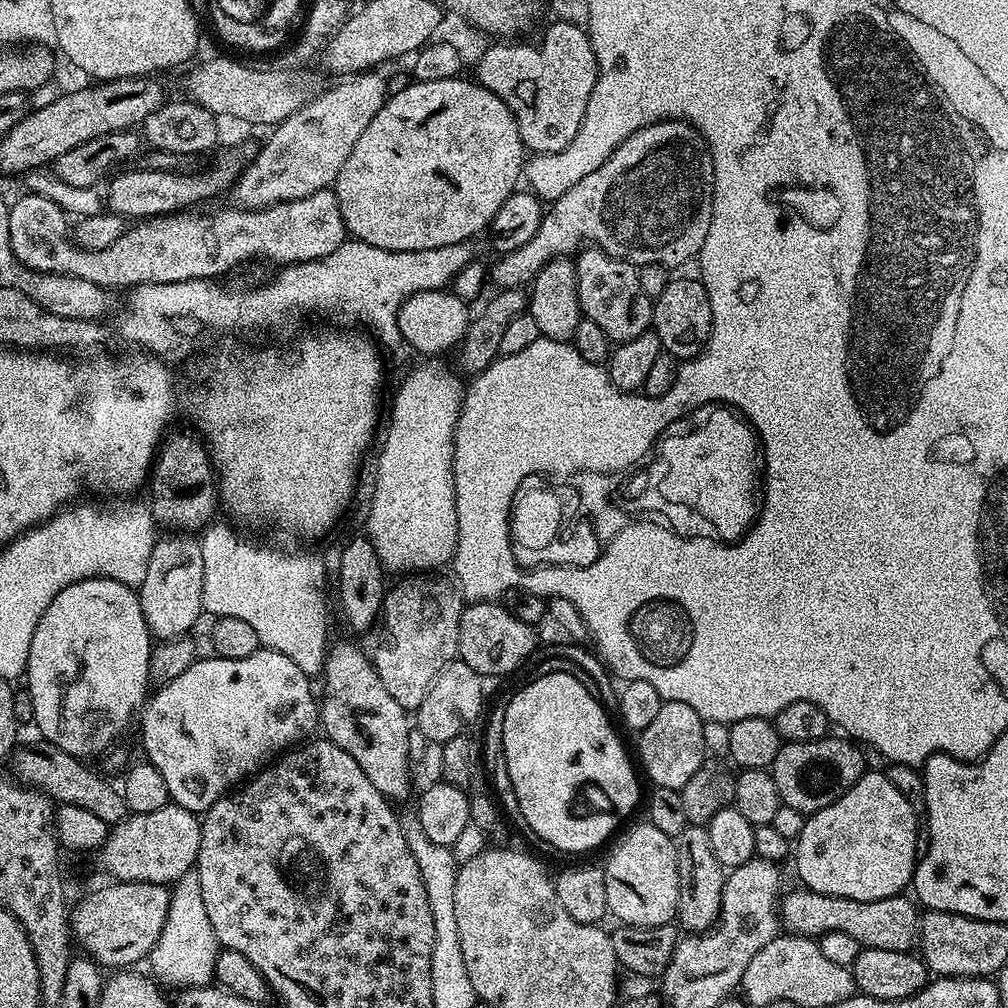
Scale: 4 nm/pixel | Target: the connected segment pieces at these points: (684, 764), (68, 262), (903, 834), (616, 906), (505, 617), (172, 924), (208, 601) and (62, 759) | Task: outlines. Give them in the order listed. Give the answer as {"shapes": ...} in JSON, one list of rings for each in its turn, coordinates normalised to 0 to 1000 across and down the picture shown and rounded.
{"shapes":[[[[661,694],[657,704],[653,704],[649,716],[645,716],[645,720],[641,720],[641,724],[637,724],[633,728],[633,734],[635,734],[635,754],[633,750],[633,758],[637,766],[637,761],[639,761],[640,768],[648,774],[646,777],[650,781],[673,784],[677,780],[681,780],[681,776],[685,776],[685,771],[688,769],[688,764],[692,764],[692,760],[696,760],[696,756],[700,753],[700,743],[696,732],[698,715],[688,704],[688,700],[681,700],[681,696]]],[[[320,187],[304,196],[279,198],[265,202],[262,206],[240,206],[229,204],[214,210],[211,214],[187,214],[190,212],[172,212],[154,220],[143,220],[140,226],[128,225],[117,240],[109,240],[105,248],[84,250],[78,242],[63,234],[64,211],[58,208],[56,202],[42,200],[36,192],[20,194],[11,199],[8,208],[10,220],[10,248],[23,266],[35,270],[49,270],[59,274],[85,276],[108,288],[126,287],[137,282],[153,280],[181,280],[182,278],[208,278],[218,276],[221,270],[242,262],[245,258],[271,258],[274,264],[299,262],[319,256],[331,248],[343,237],[343,227],[339,220],[339,208],[335,208],[335,198],[329,187]]],[[[858,765],[839,788],[835,788],[823,800],[805,807],[796,819],[796,827],[788,834],[790,865],[799,882],[816,889],[847,891],[851,895],[867,895],[871,891],[892,889],[897,880],[906,876],[911,850],[909,847],[909,826],[911,812],[903,804],[903,796],[891,788],[877,766]]],[[[636,815],[621,822],[619,830],[613,833],[606,838],[603,854],[597,857],[604,906],[611,908],[616,918],[639,921],[668,916],[675,894],[670,832],[657,827],[653,819]]],[[[468,597],[463,600],[456,608],[456,620],[454,621],[454,641],[456,642],[454,651],[459,655],[466,665],[470,665],[477,673],[484,671],[500,671],[503,667],[508,667],[517,662],[521,653],[534,640],[534,631],[532,633],[529,620],[522,617],[514,617],[510,609],[506,609],[504,604],[496,597]]],[[[193,863],[186,865],[180,873],[174,874],[169,881],[169,899],[165,907],[165,917],[161,927],[151,940],[149,955],[150,967],[156,973],[178,978],[202,978],[211,971],[214,963],[214,948],[220,943],[214,934],[212,919],[204,907],[200,895],[200,875],[196,875]]],[[[207,519],[197,533],[200,542],[200,597],[202,598],[201,606],[206,607],[210,613],[219,611],[227,611],[228,613],[238,613],[249,620],[253,628],[256,629],[259,640],[267,647],[275,647],[276,649],[284,649],[284,653],[288,653],[288,657],[298,660],[300,669],[304,669],[308,673],[313,673],[320,668],[321,653],[327,642],[327,634],[325,635],[325,607],[321,604],[321,593],[317,589],[317,571],[313,568],[313,556],[306,548],[285,548],[282,544],[269,544],[266,540],[253,540],[250,536],[245,536],[242,532],[237,532],[233,528],[235,525],[229,519],[214,520]]],[[[43,740],[44,742],[20,742],[17,741],[11,747],[11,769],[19,777],[26,778],[30,782],[38,782],[51,790],[53,795],[60,798],[72,798],[89,804],[89,808],[97,808],[101,815],[108,819],[118,817],[124,810],[128,809],[127,801],[123,795],[122,785],[115,782],[103,770],[98,770],[91,762],[86,762],[84,755],[77,750],[65,748],[60,742]]]]}

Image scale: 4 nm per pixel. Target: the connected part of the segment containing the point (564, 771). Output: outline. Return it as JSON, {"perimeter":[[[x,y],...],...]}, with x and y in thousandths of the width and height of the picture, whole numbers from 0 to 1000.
{"perimeter":[[[548,668],[533,671],[524,677],[521,683],[514,684],[505,694],[502,694],[498,717],[502,764],[506,768],[510,792],[514,792],[514,804],[518,804],[518,812],[526,815],[528,829],[541,833],[546,840],[553,841],[556,845],[583,845],[594,837],[602,838],[608,832],[607,824],[613,816],[612,811],[600,804],[570,810],[567,807],[567,793],[578,778],[588,778],[589,781],[595,782],[596,791],[607,793],[616,811],[625,809],[630,804],[631,797],[634,794],[636,797],[637,794],[628,751],[627,754],[623,751],[614,728],[607,723],[600,699],[581,685],[572,673],[563,668]]]}

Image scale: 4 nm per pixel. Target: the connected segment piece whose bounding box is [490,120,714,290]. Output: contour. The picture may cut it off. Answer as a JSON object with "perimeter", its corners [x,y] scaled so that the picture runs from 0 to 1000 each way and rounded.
{"perimeter":[[[655,119],[625,133],[625,137],[614,143],[605,157],[601,157],[601,161],[589,169],[589,173],[581,173],[573,185],[565,185],[558,196],[547,199],[539,220],[534,224],[534,232],[526,236],[522,244],[499,251],[496,259],[487,263],[487,281],[492,281],[491,285],[496,288],[520,286],[527,283],[538,264],[547,258],[566,255],[572,247],[582,242],[632,264],[657,262],[664,268],[670,267],[670,262],[689,259],[693,255],[696,240],[700,240],[700,228],[704,228],[707,196],[708,161],[698,134],[678,119]]]}

